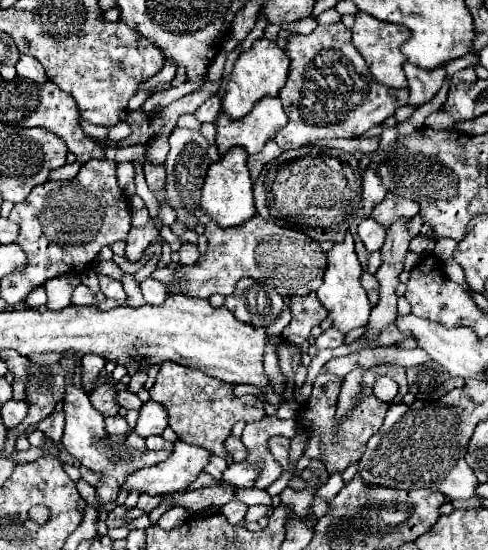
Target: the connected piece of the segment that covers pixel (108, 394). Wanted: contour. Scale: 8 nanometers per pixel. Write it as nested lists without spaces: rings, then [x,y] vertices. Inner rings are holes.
[[[106,376],[104,386],[96,388],[94,392],[90,392],[90,402],[92,402],[92,406],[94,406],[104,418],[116,416],[116,414],[118,414],[118,406],[114,404],[114,396],[116,396],[116,390],[110,386],[108,376]]]

